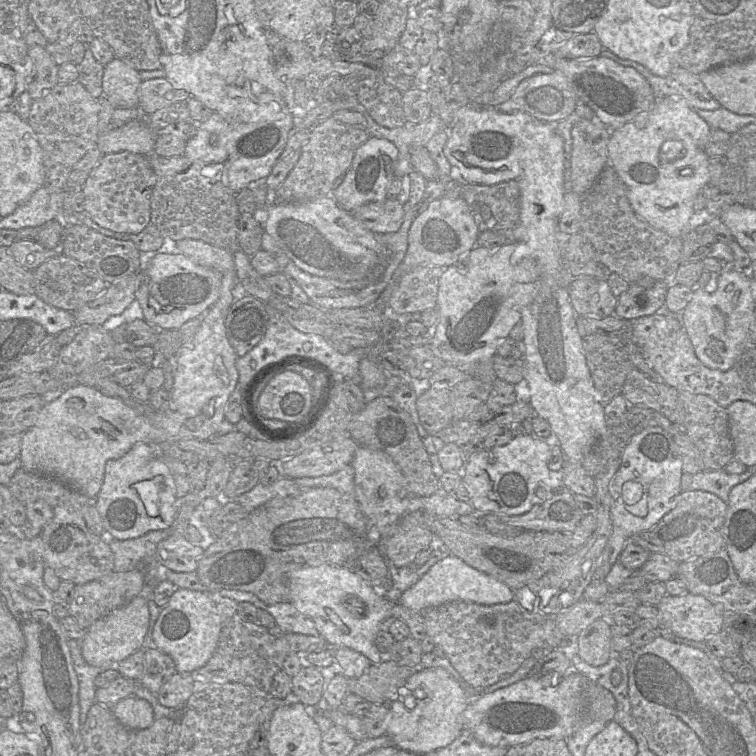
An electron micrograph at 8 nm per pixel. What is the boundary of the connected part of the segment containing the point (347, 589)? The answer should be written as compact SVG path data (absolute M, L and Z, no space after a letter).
M322 564L319 566L303 566L290 573L288 580L289 599L294 607L303 615L313 620L319 635L333 647L347 647L366 656L373 664L383 661L383 655L377 650L374 640L377 632L387 627L391 620L391 610L395 603L385 599L381 593L368 585L349 566Z

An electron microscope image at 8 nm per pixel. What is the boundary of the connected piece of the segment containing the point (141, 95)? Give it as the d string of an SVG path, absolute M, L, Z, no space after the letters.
M166 77L142 81L138 88L138 109L150 115L176 102L185 102L190 95L172 86Z

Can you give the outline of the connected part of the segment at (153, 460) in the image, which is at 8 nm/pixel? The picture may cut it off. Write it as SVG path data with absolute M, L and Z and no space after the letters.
M137 443L122 457L107 461L103 484L96 500L105 530L118 540L137 538L153 530L169 529L178 512L172 475L156 448L146 443Z

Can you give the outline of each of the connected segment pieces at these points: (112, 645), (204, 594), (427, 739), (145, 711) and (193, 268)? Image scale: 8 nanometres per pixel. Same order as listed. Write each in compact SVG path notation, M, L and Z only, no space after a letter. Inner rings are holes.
M140 595L136 596L98 619L86 629L86 634L80 641L84 660L88 664L98 667L107 661L121 662L135 651L143 648L149 622L150 612L147 601Z
M178 588L161 609L154 624L152 641L157 649L168 654L178 672L192 673L205 666L218 644L224 617L218 610L216 595L207 591Z
M419 668L405 683L399 697L389 704L390 722L386 734L391 738L393 746L415 754L425 755L438 748L445 747L454 741L462 731L462 713L471 700L462 686L442 668ZM417 689L425 691L424 698L417 698Z
M137 696L121 699L112 708L112 712L122 725L132 730L145 729L155 719L151 704Z
M158 251L152 256L145 256L145 268L140 271L140 285L135 299L141 306L143 320L158 330L171 330L206 312L217 301L220 285L221 276L217 271L195 263L182 253Z

